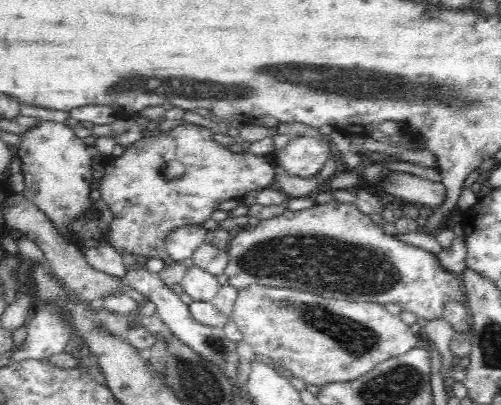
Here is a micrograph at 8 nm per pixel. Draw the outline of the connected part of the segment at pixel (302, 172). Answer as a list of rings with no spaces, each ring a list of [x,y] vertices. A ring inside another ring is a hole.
[[[298,136],[270,154],[275,156],[278,165],[288,176],[308,180],[323,170],[331,156],[330,145],[327,137]]]

